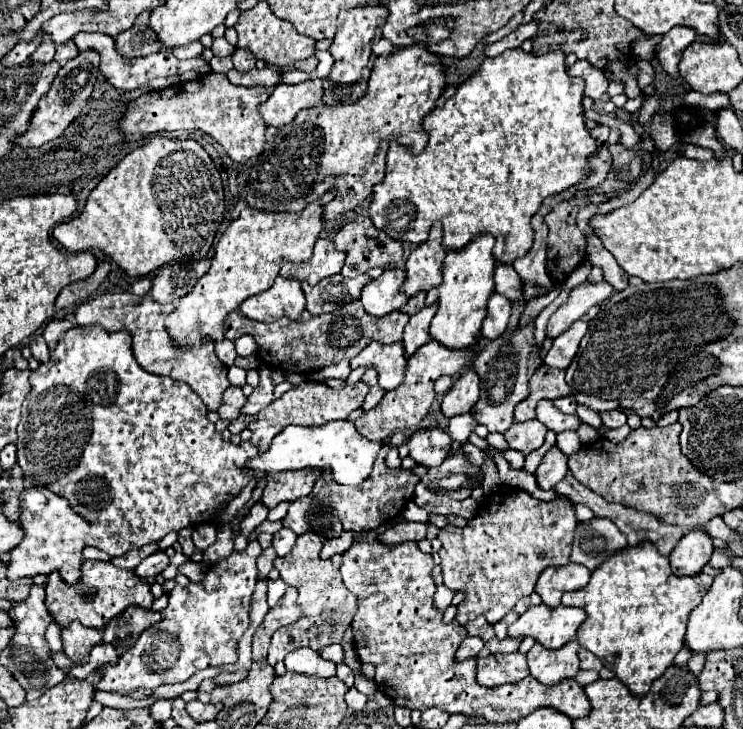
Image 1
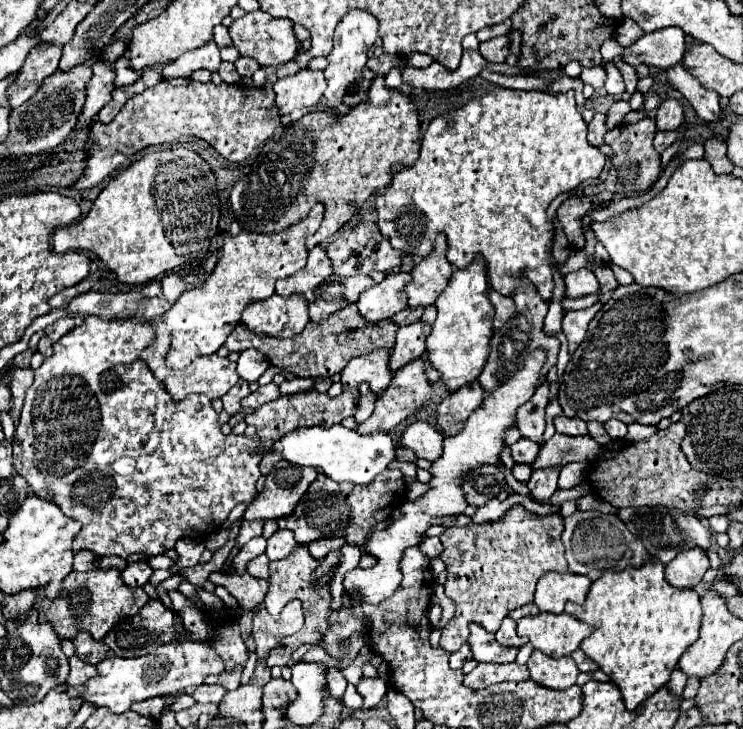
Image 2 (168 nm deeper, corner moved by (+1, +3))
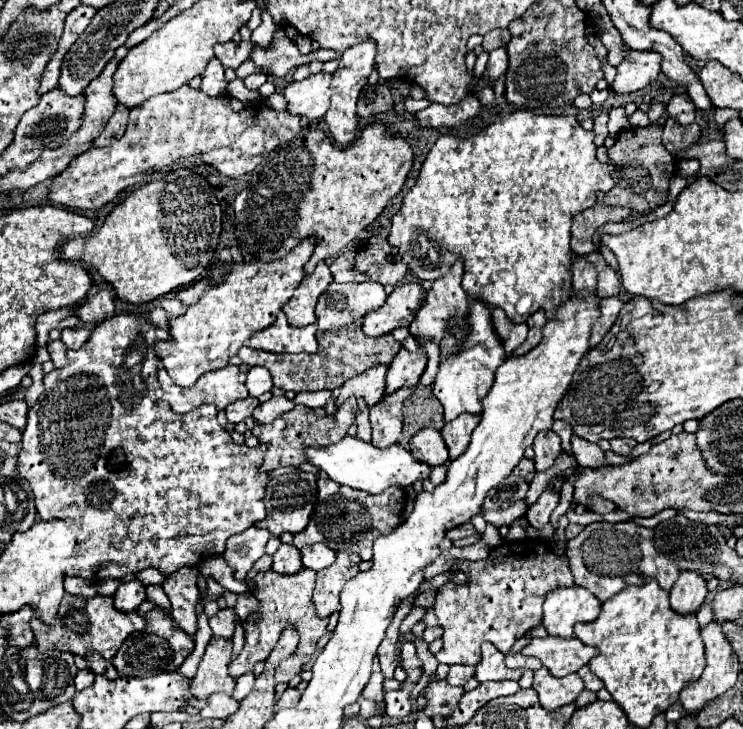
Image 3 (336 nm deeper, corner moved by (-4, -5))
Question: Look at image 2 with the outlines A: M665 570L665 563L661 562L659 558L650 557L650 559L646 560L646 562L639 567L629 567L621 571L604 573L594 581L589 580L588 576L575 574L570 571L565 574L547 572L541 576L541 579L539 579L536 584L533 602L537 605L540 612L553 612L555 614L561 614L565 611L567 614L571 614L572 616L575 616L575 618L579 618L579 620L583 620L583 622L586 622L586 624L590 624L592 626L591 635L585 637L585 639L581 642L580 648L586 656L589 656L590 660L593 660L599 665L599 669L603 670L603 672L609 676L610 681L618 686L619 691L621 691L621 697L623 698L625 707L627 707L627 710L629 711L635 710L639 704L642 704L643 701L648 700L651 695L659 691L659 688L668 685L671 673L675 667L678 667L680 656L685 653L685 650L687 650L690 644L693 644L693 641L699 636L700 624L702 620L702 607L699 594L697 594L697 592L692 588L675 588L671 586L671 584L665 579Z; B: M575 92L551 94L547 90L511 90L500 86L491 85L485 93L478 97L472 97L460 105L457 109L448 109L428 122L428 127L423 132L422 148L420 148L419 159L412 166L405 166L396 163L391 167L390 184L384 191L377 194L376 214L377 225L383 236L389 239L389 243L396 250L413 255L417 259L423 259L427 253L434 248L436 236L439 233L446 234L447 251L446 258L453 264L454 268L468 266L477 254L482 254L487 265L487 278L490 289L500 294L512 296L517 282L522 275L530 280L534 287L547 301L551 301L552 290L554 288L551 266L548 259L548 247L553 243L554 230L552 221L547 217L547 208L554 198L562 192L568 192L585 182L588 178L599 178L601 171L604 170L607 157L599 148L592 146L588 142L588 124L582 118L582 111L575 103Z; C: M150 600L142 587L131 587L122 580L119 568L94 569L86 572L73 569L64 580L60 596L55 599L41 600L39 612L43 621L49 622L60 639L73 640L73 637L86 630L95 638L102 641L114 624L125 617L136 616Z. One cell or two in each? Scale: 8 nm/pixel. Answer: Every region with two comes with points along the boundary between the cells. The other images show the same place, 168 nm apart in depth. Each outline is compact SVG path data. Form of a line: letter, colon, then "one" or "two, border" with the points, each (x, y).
A: two, border (592, 581), (584, 599), (580, 603), (568, 601), (563, 607), (564, 610)
B: one
C: one

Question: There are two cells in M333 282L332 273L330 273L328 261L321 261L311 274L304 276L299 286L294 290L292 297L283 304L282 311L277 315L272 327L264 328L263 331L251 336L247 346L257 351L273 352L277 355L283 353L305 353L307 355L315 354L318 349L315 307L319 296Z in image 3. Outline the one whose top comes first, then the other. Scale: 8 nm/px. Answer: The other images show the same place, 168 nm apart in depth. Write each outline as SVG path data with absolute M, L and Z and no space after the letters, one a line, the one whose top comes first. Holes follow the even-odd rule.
M321 261L311 274L304 276L292 297L283 304L282 311L288 324L293 328L302 328L315 324L315 307L319 296L333 282L328 261Z
M280 311L272 327L251 336L247 346L257 351L283 353L315 354L318 349L317 324L293 328L288 324L285 314Z

